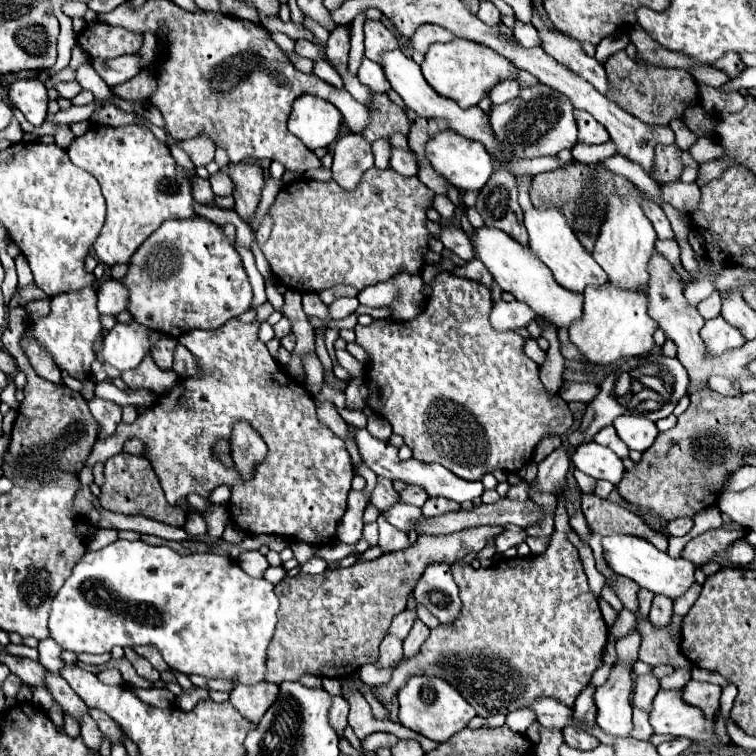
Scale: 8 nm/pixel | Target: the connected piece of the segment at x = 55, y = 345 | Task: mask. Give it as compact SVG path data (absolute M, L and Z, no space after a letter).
M87 286L77 292L65 292L53 296L49 316L31 320L27 330L23 332L23 338L37 340L53 356L53 360L61 370L67 370L69 376L83 380L91 376L91 364L97 358L95 342L103 332L99 318L101 314L97 310L97 292L91 286Z

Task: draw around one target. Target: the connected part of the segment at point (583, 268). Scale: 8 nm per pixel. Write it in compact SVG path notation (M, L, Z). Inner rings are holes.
M549 204L543 208L535 206L531 210L525 210L525 228L529 232L529 248L553 272L557 284L561 284L563 288L573 290L573 292L583 292L585 286L589 286L589 284L599 286L599 284L607 282L605 272L595 262L591 252L587 252L581 246L581 242L577 240L577 236L565 222L565 214L561 214L561 210L557 206Z

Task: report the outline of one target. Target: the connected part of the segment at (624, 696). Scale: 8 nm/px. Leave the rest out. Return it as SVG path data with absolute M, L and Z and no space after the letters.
M615 664L609 680L595 692L597 726L601 726L605 734L613 734L613 736L631 734L633 730L631 702L629 702L631 690L633 690L631 668L623 664Z

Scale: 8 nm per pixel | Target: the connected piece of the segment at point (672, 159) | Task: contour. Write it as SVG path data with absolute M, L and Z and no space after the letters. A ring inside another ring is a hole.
M658 144L655 147L655 168L653 168L653 178L659 184L673 182L681 176L683 164L681 164L681 151L675 145Z

